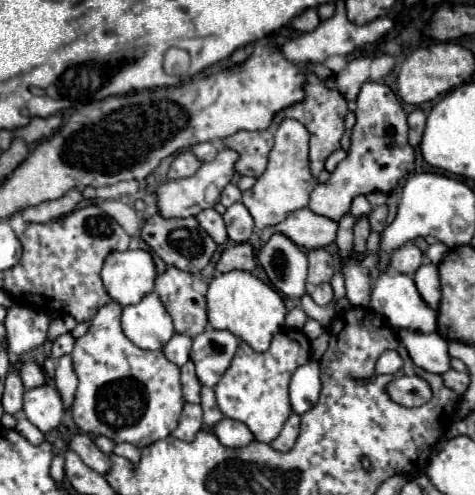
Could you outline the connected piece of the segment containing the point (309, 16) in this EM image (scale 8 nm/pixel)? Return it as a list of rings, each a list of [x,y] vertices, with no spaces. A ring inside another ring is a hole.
[[[307,9],[305,13],[297,15],[297,17],[291,21],[291,27],[293,27],[295,31],[305,33],[305,31],[313,31],[319,23],[321,23],[321,19],[319,19],[317,11],[315,11],[315,9]]]

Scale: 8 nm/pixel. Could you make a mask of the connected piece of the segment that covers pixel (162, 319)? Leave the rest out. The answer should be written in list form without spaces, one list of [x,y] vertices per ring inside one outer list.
[[[155,293],[145,295],[143,301],[137,305],[125,307],[121,325],[129,341],[133,341],[139,349],[149,351],[163,349],[175,335],[171,315],[167,315],[167,309]]]

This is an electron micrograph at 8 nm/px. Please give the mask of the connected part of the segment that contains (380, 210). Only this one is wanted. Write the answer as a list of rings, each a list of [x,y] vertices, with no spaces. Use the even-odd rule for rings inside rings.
[[[387,205],[373,207],[373,211],[369,213],[369,221],[371,221],[371,229],[381,233],[385,229],[385,223],[387,223]]]

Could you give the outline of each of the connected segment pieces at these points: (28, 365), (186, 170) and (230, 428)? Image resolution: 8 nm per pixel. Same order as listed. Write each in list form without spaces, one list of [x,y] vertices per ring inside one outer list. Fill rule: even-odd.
[[[33,361],[19,363],[19,371],[21,371],[21,377],[23,377],[23,385],[25,387],[39,387],[39,385],[45,383],[43,369],[37,363],[33,363]]]
[[[183,151],[175,157],[175,161],[169,167],[167,179],[183,179],[183,177],[191,177],[197,169],[199,169],[199,159],[191,153],[191,151]]]
[[[221,419],[219,423],[215,423],[213,433],[225,447],[245,447],[253,441],[253,435],[247,429],[247,425],[235,419]]]

